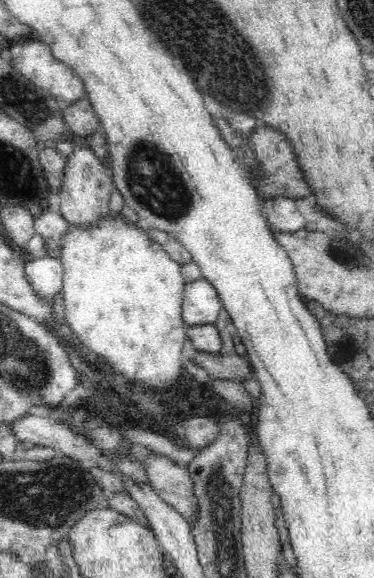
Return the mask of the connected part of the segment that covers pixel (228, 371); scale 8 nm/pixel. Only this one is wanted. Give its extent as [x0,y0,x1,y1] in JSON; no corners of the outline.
[191,350,254,382]

